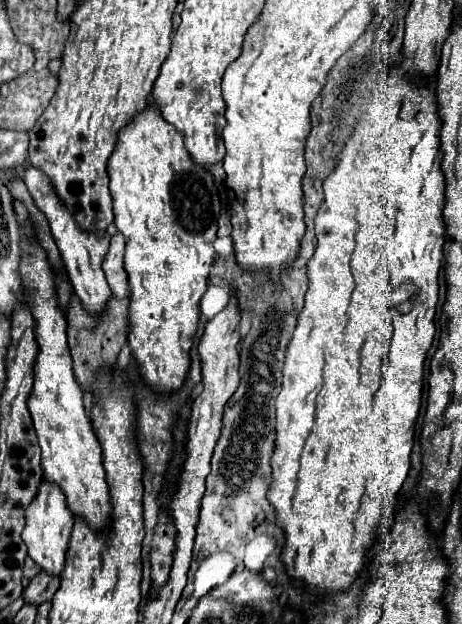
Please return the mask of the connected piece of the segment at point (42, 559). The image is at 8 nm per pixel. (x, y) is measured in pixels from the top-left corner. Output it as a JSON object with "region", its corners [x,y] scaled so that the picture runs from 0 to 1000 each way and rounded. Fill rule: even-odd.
{"region":[[[89,769],[80,795],[54,817],[54,833],[58,833],[58,840],[54,840],[54,849],[45,859],[63,878],[63,891],[93,913],[106,913],[106,920],[132,920],[136,904],[141,904],[141,881],[145,881],[154,849],[158,849],[158,824],[145,811],[136,785],[123,776],[115,779],[115,772],[106,772],[106,769]]]}

